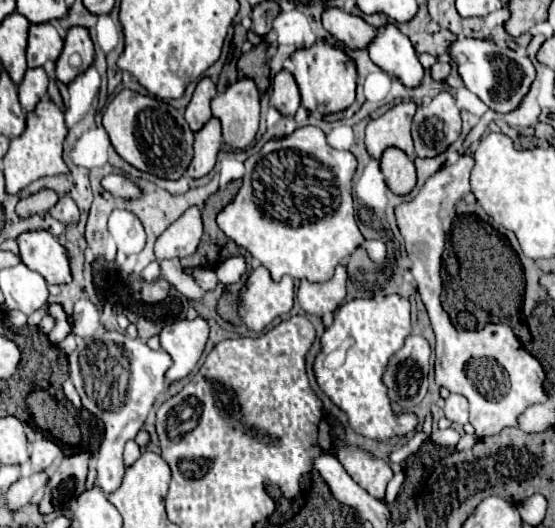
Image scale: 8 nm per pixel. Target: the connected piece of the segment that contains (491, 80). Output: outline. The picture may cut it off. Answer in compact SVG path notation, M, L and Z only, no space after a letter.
M462 37L450 47L450 55L454 65L458 67L460 77L464 79L464 85L474 95L478 95L492 111L498 111L498 113L516 111L522 99L528 95L530 85L536 77L536 69L526 55L512 49L502 49L492 41Z

